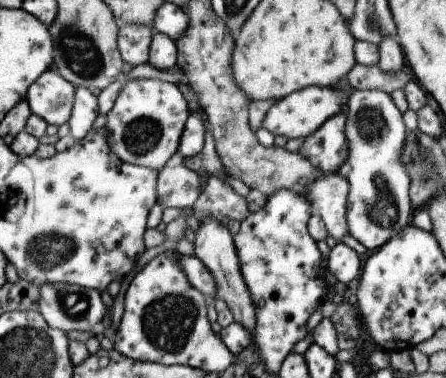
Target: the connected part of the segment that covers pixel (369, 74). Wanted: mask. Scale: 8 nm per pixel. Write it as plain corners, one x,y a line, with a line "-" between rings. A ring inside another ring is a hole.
355,63
355,66
346,74
345,81
353,90
366,91
377,89
387,93
402,88
411,81
411,74
399,71
396,73
384,73
378,65
363,66

